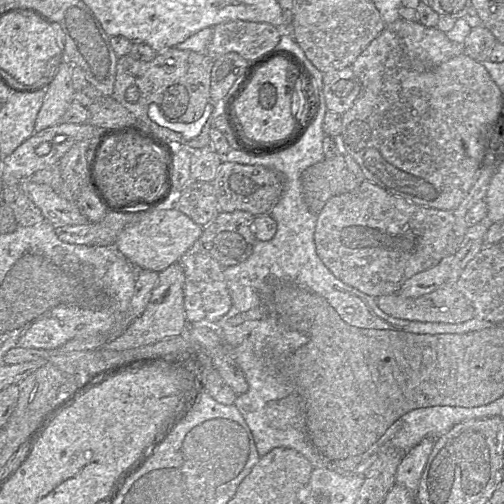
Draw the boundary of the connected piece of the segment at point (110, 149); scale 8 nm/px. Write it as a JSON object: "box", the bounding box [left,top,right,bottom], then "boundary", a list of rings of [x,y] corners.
{"box":[95,132,167,204],"boundary":[[[137,132],[110,137],[102,146],[95,164],[95,177],[106,198],[113,204],[152,199],[166,188],[167,151]]]}

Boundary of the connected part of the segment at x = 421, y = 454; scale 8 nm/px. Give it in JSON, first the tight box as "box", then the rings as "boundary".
{"box":[396,438,434,497],"boundary":[[[424,438],[411,450],[404,453],[397,467],[396,484],[405,487],[415,497],[434,441],[432,438]]]}

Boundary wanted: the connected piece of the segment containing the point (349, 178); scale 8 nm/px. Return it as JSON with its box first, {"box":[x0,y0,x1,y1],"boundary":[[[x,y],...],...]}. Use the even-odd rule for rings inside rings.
{"box":[303,154,364,214],"boundary":[[[338,154],[303,171],[303,198],[309,210],[319,214],[330,198],[356,189],[364,180],[364,174],[355,160],[347,154]]]}

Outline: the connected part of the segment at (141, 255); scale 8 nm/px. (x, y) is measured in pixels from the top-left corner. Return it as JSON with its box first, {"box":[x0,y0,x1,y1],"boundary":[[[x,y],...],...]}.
{"box":[115,205,204,272],"boundary":[[[172,205],[155,208],[141,213],[140,220],[125,228],[117,237],[115,246],[138,270],[161,272],[173,263],[197,242],[204,227]]]}

